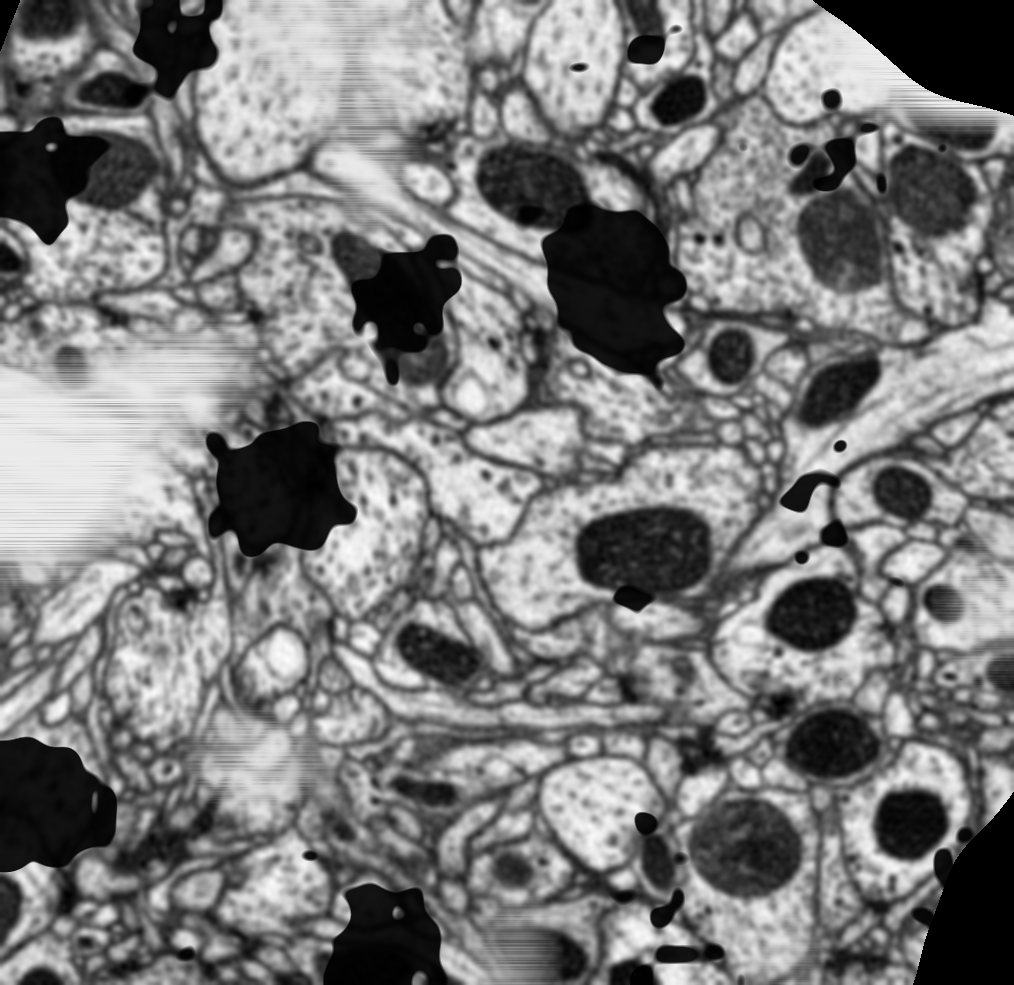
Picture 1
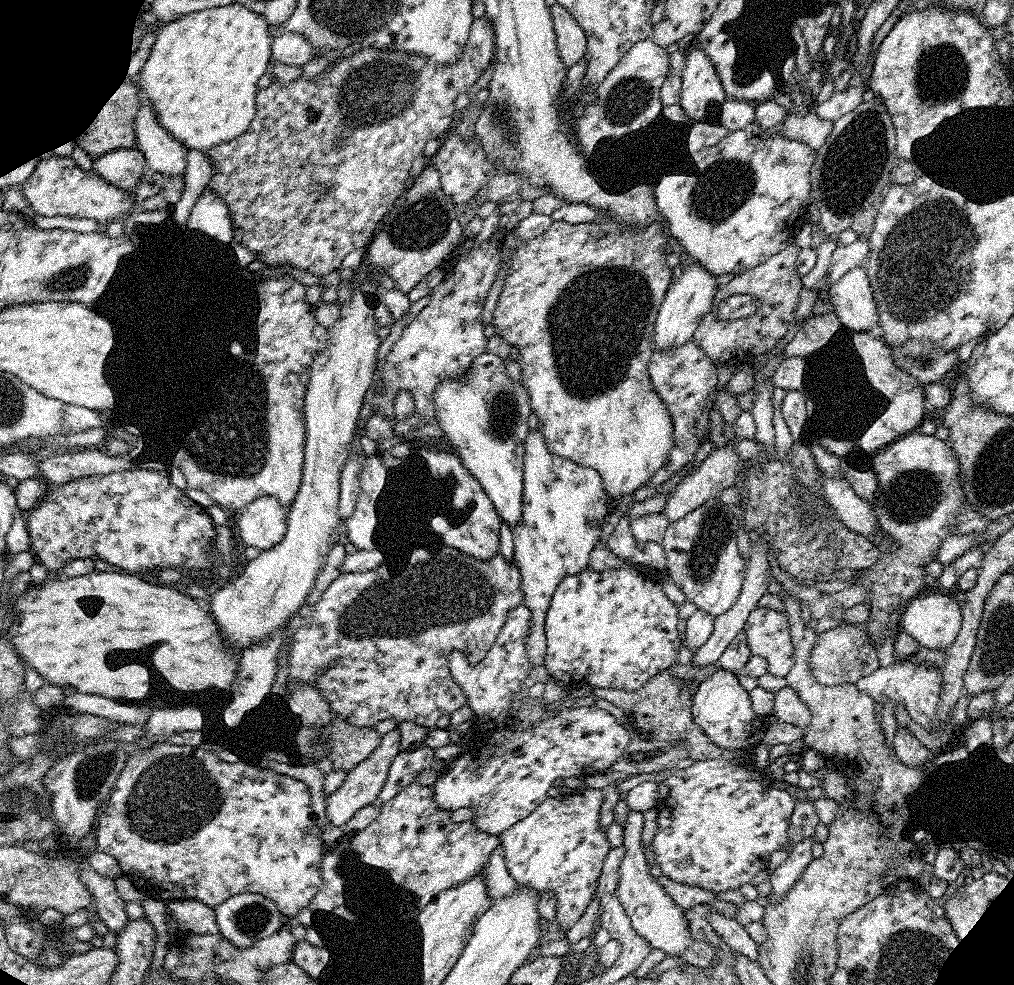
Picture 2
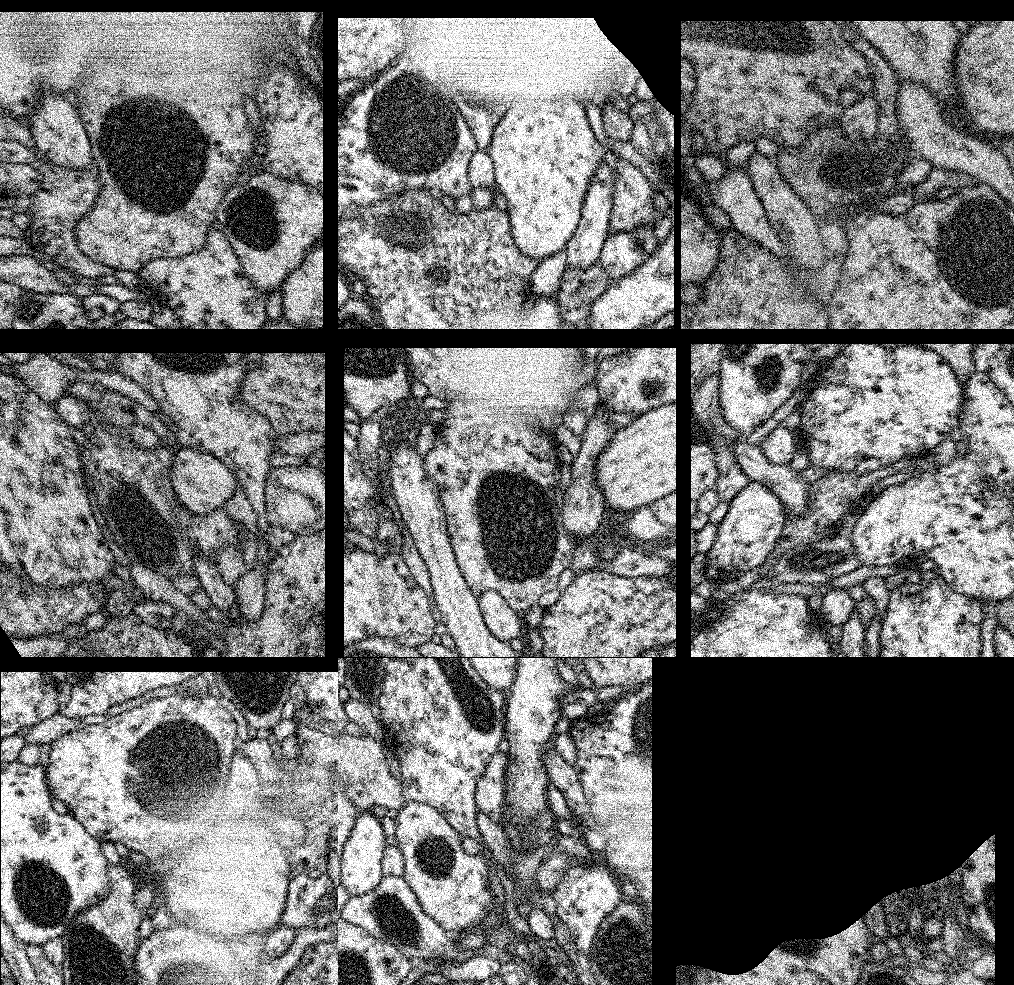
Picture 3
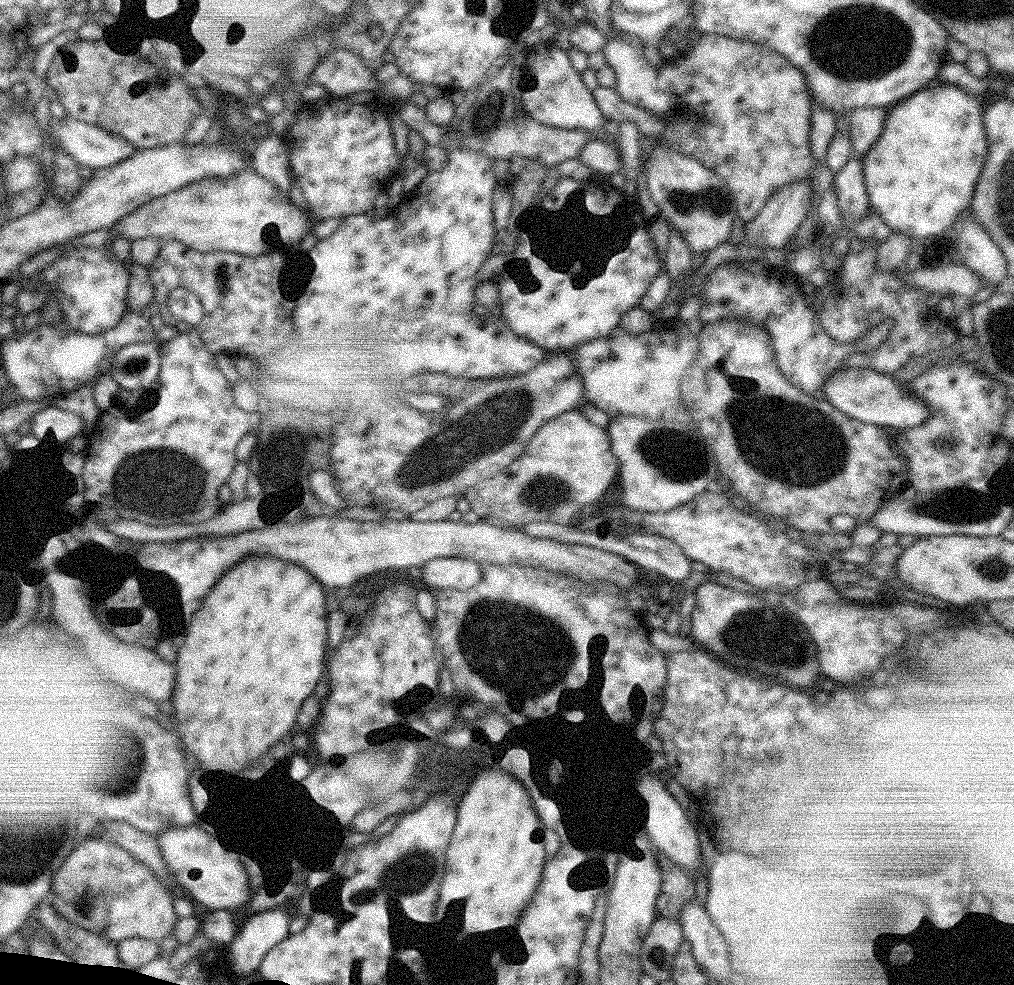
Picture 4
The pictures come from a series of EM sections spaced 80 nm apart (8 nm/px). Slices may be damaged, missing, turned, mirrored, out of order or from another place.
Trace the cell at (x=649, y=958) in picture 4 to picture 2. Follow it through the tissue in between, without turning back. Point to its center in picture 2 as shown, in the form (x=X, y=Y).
(x=124, y=168)

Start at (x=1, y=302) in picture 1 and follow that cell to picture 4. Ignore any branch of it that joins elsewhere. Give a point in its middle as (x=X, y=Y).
(x=140, y=291)

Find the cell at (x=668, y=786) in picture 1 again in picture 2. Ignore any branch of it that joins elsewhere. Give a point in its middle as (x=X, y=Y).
(x=815, y=336)

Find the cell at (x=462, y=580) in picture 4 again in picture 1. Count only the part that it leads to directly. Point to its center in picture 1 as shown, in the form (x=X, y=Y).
(x=427, y=182)

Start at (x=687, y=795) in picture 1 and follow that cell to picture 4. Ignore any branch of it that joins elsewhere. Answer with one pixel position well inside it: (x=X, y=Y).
(x=979, y=255)

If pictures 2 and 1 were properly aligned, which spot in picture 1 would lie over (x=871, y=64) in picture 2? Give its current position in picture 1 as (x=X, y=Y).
(x=934, y=742)

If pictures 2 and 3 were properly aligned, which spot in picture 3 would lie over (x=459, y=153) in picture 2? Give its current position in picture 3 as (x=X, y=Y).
(x=593, y=890)

